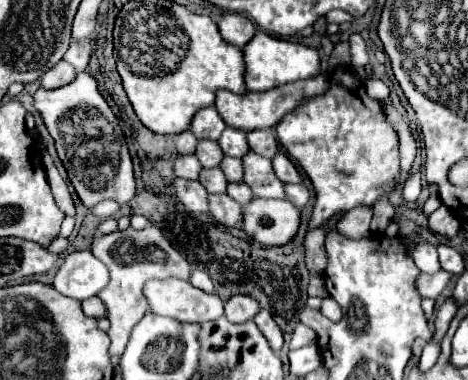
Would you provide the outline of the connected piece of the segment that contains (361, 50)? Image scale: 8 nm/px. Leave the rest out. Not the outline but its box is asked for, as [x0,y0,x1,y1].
[347,34,369,66]

